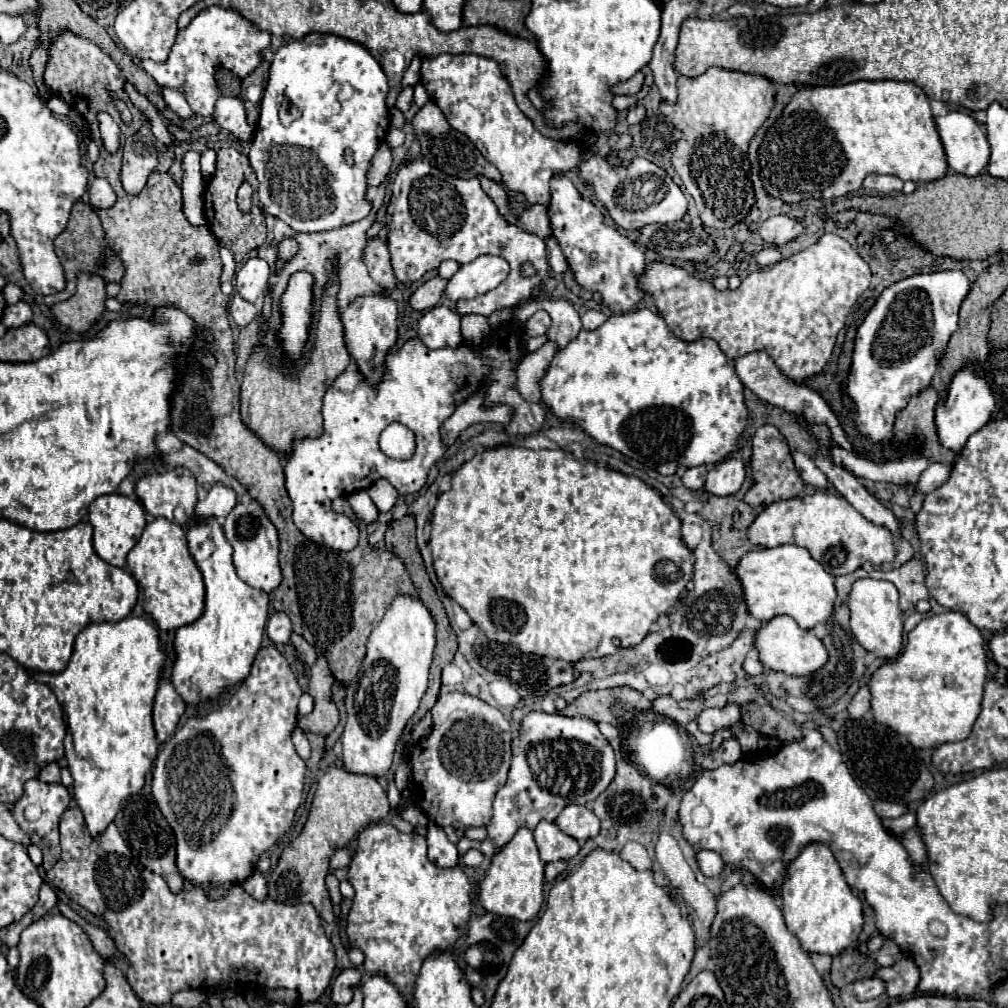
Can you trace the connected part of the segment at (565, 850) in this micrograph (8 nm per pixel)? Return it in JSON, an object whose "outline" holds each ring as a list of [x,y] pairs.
{"outline":[[[541,820],[537,828],[533,830],[535,842],[541,854],[543,862],[555,862],[555,860],[571,860],[579,852],[579,842],[567,834],[563,834],[555,822]]]}

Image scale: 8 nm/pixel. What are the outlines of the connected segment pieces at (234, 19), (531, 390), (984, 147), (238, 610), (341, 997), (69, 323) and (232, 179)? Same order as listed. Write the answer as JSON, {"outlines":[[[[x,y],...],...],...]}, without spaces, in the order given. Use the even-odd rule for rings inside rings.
{"outlines":[[[[209,6],[203,8],[185,30],[177,32],[175,44],[165,62],[141,60],[141,68],[161,86],[177,90],[185,96],[191,110],[199,116],[211,116],[217,98],[221,96],[217,84],[217,70],[231,70],[245,78],[261,62],[261,50],[271,44],[271,34],[259,30],[251,20],[231,8]]],[[[547,342],[547,346],[541,346],[539,350],[525,354],[517,366],[517,380],[515,390],[527,400],[527,402],[539,402],[539,380],[545,374],[553,354],[555,354],[555,342]]],[[[949,110],[945,116],[935,116],[935,126],[953,172],[977,176],[985,170],[989,164],[989,144],[971,114]]],[[[217,520],[187,524],[189,550],[205,580],[205,610],[199,620],[175,632],[173,674],[171,682],[185,704],[201,700],[217,700],[227,688],[243,682],[249,672],[269,620],[269,596],[245,584],[233,568],[233,548],[225,542],[225,534]]],[[[357,968],[343,970],[331,986],[331,1002],[351,1002],[355,988],[361,984],[361,972]]],[[[81,272],[77,276],[77,292],[65,300],[65,302],[57,302],[51,306],[51,314],[67,328],[71,328],[73,332],[85,332],[93,326],[93,322],[97,322],[105,310],[105,280],[99,274],[91,274],[91,272]]],[[[221,148],[217,152],[217,172],[209,180],[209,186],[206,186],[204,192],[204,214],[207,225],[215,238],[219,240],[219,244],[225,246],[225,248],[231,248],[237,262],[243,262],[253,250],[263,246],[265,238],[267,238],[265,216],[263,210],[259,207],[258,184],[258,180],[250,167],[249,159],[245,154],[241,154],[235,148]],[[245,181],[249,182],[254,190],[252,208],[249,214],[243,214],[237,208],[237,202],[235,202],[237,188],[241,186],[241,182]]]]}

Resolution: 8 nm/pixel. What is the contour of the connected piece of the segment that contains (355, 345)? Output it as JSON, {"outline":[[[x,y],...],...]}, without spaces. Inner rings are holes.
{"outline":[[[383,294],[375,296],[359,296],[355,298],[341,316],[345,344],[351,358],[357,362],[361,376],[367,384],[377,386],[383,378],[383,364],[387,352],[395,346],[397,340],[397,306],[391,298]]]}

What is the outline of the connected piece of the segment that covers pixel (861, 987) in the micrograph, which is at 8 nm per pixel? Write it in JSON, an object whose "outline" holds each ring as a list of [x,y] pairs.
{"outline":[[[867,978],[867,980],[855,982],[853,988],[859,1000],[871,1000],[871,998],[879,998],[885,992],[885,982],[881,978]]]}

